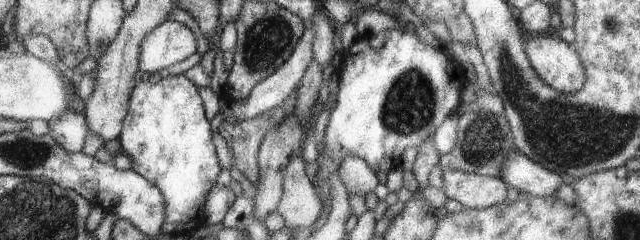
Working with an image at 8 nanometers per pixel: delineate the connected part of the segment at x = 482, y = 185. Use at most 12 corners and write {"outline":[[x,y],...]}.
{"outline":[[443,171],[443,191],[464,208],[507,199],[500,177]]}

